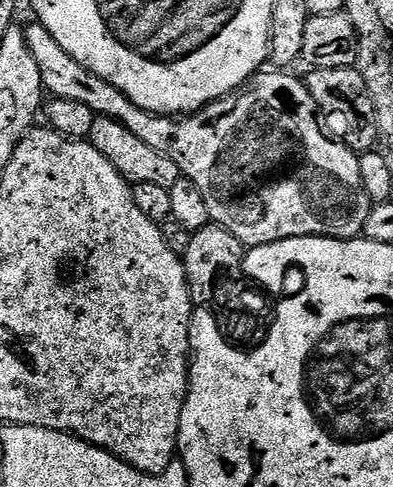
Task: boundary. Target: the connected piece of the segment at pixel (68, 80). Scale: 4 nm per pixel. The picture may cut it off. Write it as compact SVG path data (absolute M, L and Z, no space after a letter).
M36 22L26 23L24 29L27 46L35 57L35 66L39 66L41 87L50 97L79 102L83 106L91 106L91 110L98 116L115 118L123 126L127 126L127 130L131 130L131 134L135 134L137 138L147 142L147 146L159 150L159 154L167 154L167 158L171 158L171 162L175 162L175 166L179 166L182 177L195 182L195 186L199 186L199 190L203 193L203 199L207 201L210 221L231 230L231 234L235 234L235 238L239 238L239 242L244 244L246 249L258 248L264 244L279 242L287 238L303 238L304 236L326 236L332 240L355 240L364 233L369 215L373 213L374 203L373 199L367 194L367 186L363 186L363 173L359 170L360 155L352 152L346 144L341 144L333 139L325 131L322 121L319 119L315 98L309 93L308 83L302 77L300 80L297 76L288 76L290 73L285 70L272 70L273 72L262 70L236 94L220 96L219 99L212 100L208 106L199 109L198 112L186 114L180 118L160 116L135 106L135 102L131 102L127 98L127 94L123 94L123 90L119 90L114 84L103 78L99 78L95 73L89 72L87 66L75 62L75 58L71 58L71 54L67 54L67 50L63 50L63 46L59 46L59 42L55 42L55 38L51 38L51 34L41 24Z

